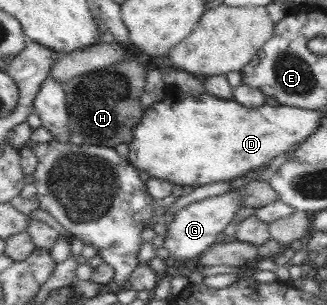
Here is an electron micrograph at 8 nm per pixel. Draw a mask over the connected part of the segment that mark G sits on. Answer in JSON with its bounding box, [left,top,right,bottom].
[164,190,242,261]

